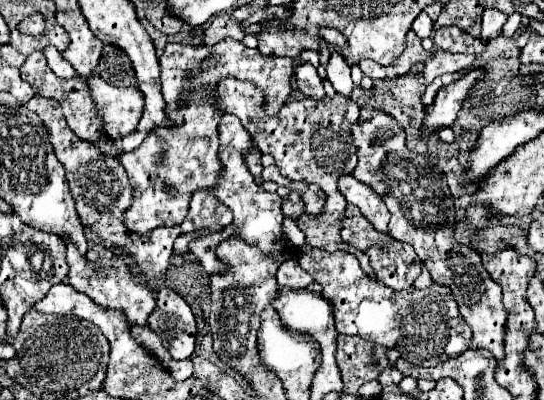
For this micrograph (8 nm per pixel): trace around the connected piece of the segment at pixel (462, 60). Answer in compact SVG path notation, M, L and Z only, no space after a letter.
M410 30L406 35L404 53L392 65L380 66L370 59L365 59L359 66L363 73L372 79L395 78L404 73L420 73L424 75L425 84L428 85L438 76L467 68L476 59L472 54L452 55L442 49L434 51L434 55L422 49L420 37Z

